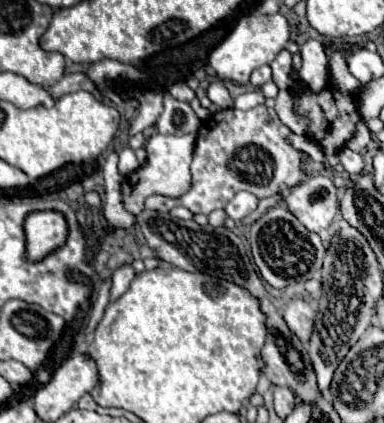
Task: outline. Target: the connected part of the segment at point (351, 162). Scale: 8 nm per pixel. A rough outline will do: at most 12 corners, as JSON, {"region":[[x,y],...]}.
{"region":[[350,149],[338,153],[350,177],[364,173],[364,159]]}

